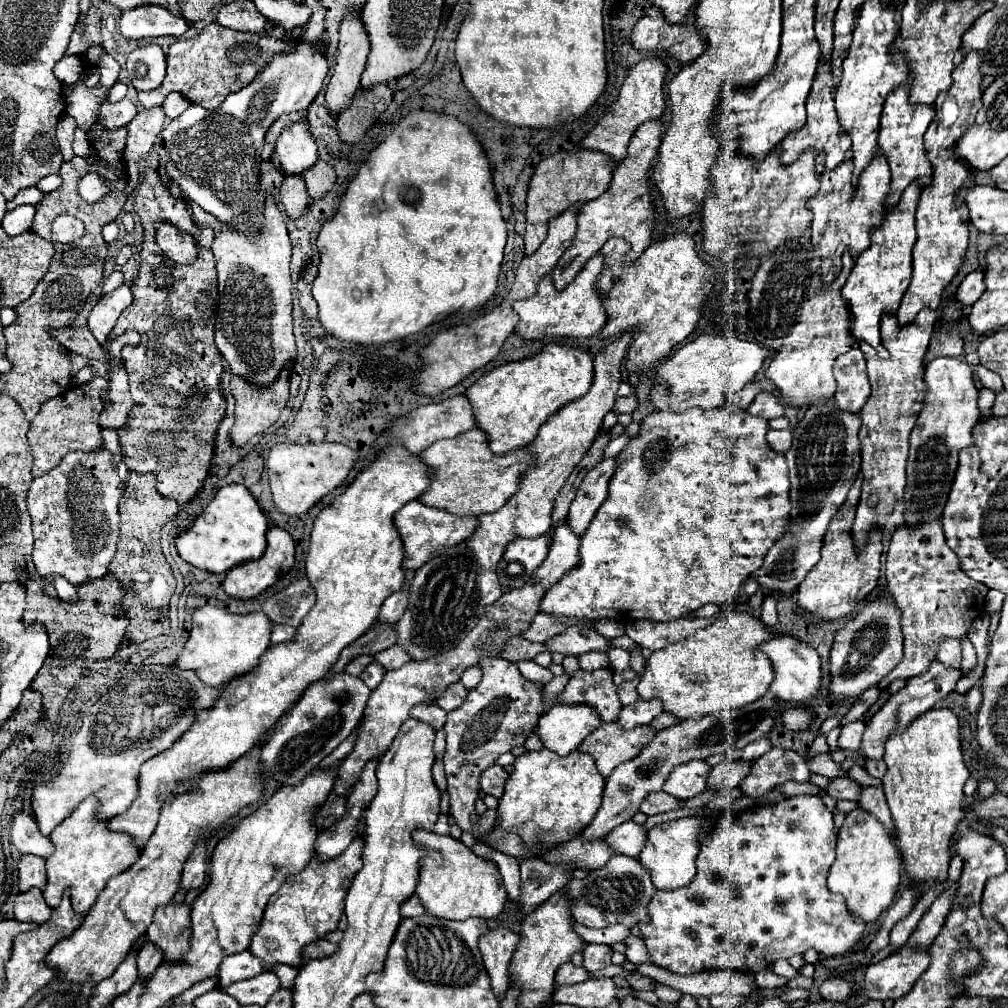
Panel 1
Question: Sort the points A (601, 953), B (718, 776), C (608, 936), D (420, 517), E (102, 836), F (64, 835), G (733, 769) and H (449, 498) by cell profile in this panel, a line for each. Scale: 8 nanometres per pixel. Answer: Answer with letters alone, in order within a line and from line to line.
A
B G
C
D
E F
H

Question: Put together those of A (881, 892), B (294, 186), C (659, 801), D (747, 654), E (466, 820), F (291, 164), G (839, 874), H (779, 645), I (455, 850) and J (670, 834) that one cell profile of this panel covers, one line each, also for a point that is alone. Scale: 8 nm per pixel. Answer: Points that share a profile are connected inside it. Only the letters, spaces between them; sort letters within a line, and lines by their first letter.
A G
B
C
D
E
F
H
I
J

